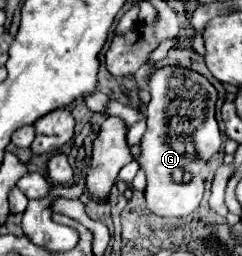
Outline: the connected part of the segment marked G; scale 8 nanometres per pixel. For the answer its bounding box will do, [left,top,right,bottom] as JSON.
[140,67,222,217]

